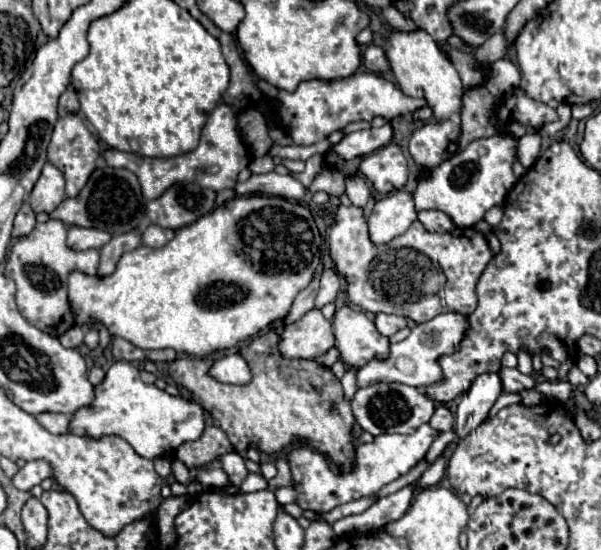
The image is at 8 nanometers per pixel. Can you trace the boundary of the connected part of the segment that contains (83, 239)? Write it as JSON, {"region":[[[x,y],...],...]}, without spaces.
{"region":[[[71,226],[67,234],[67,244],[73,250],[89,250],[89,248],[101,248],[105,240],[111,240],[111,234],[99,228],[81,228]]]}

